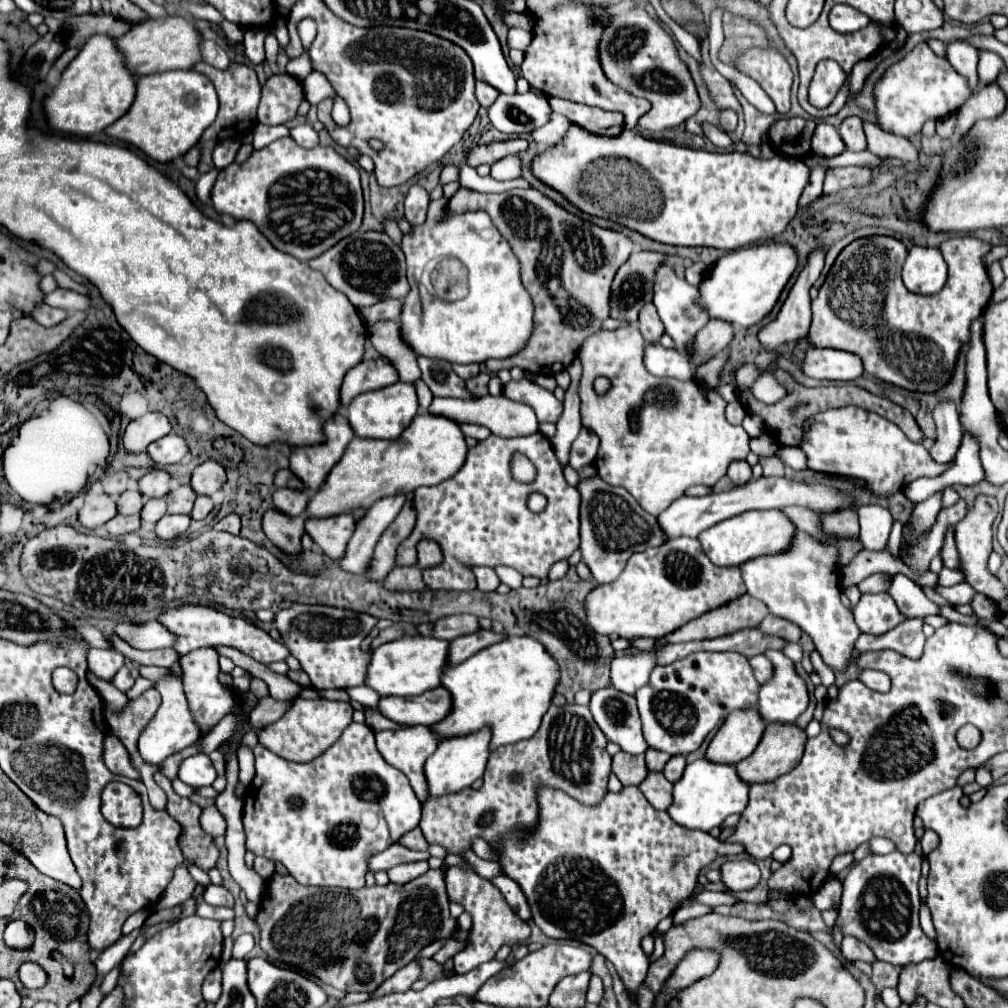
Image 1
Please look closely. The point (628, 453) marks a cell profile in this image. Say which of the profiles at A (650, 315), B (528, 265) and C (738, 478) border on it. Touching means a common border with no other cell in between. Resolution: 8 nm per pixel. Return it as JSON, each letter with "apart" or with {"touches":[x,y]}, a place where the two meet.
{"A":{"touches":[640,333]},"B":{"touches":[584,341]},"C":{"touches":[732,462]}}

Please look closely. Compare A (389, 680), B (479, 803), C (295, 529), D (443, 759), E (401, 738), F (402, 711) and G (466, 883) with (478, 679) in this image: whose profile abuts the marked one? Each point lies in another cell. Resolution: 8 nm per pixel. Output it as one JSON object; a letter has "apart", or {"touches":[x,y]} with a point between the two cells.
{"A":{"touches":[443,673]},"B":{"touches":[530,736]},"C":"apart","D":{"touches":[474,731]},"E":{"touches":[435,732]},"F":{"touches":[452,705]},"G":"apart"}

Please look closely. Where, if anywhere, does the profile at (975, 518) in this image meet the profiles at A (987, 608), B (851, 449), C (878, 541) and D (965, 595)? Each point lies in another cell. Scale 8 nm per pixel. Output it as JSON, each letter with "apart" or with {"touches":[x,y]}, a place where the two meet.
{"A":{"touches":[987,596]},"B":"apart","C":"apart","D":{"touches":[971,586]}}

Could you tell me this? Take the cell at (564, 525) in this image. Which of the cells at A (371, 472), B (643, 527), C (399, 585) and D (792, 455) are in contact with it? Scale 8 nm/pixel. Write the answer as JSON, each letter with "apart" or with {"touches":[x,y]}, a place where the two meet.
{"A":{"touches":[447,477]},"B":{"touches":[579,516]},"C":{"touches":[405,566]},"D":"apart"}

